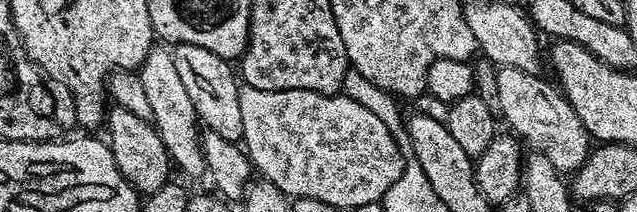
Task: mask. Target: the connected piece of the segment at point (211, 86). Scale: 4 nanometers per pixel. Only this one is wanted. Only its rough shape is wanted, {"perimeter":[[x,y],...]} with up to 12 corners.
{"perimeter":[[195,44],[173,54],[197,121],[240,143],[238,75]]}

